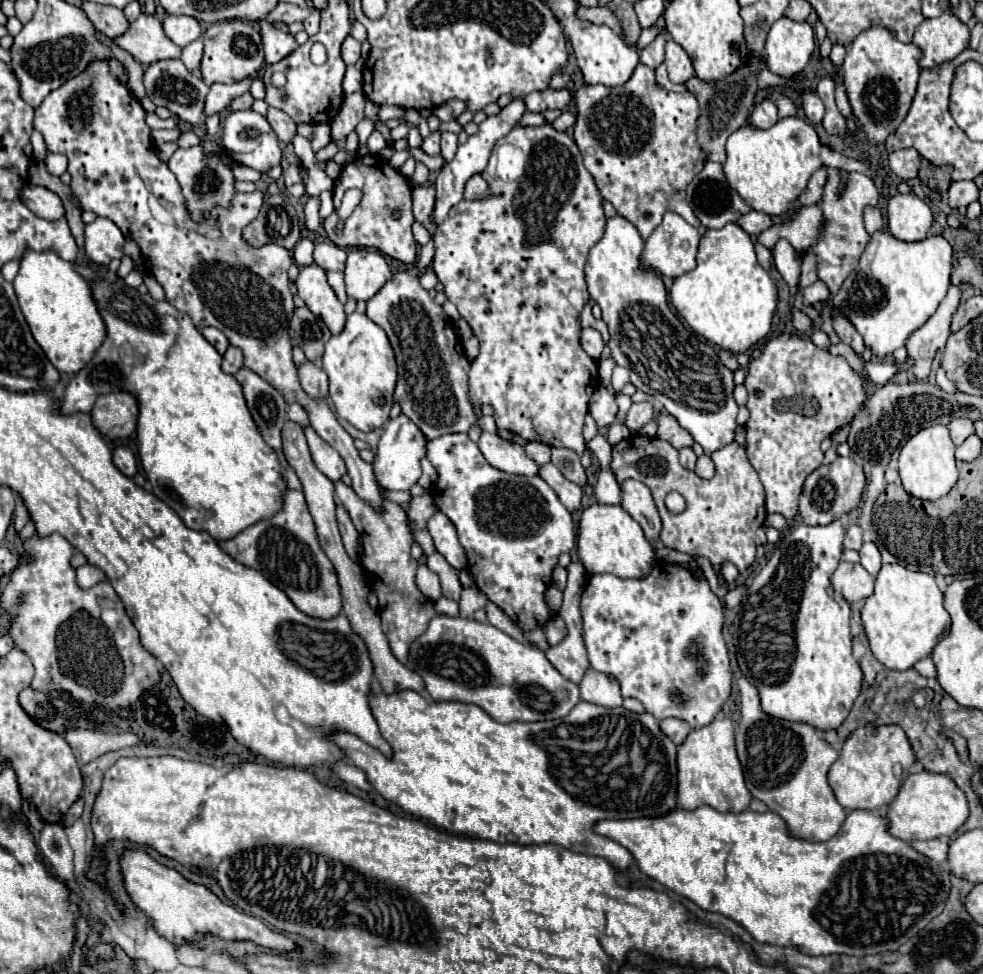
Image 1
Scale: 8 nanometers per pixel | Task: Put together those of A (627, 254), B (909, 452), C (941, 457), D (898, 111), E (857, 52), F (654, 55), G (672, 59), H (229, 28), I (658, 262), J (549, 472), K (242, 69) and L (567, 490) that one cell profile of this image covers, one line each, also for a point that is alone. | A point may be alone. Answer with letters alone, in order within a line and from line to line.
A
B C
D E
F
G
H K
I
J L

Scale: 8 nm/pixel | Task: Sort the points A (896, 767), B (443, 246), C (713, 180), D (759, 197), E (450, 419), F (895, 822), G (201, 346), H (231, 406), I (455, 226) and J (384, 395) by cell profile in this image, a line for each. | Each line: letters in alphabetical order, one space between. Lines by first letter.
A
B I
C
D
E
F
G H
J

